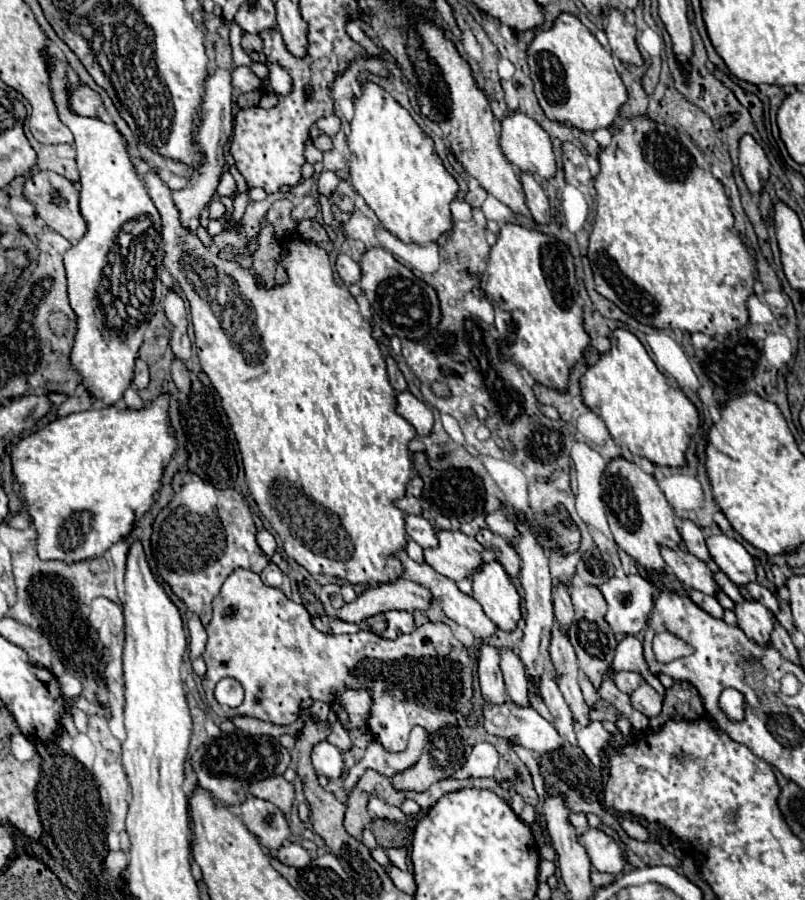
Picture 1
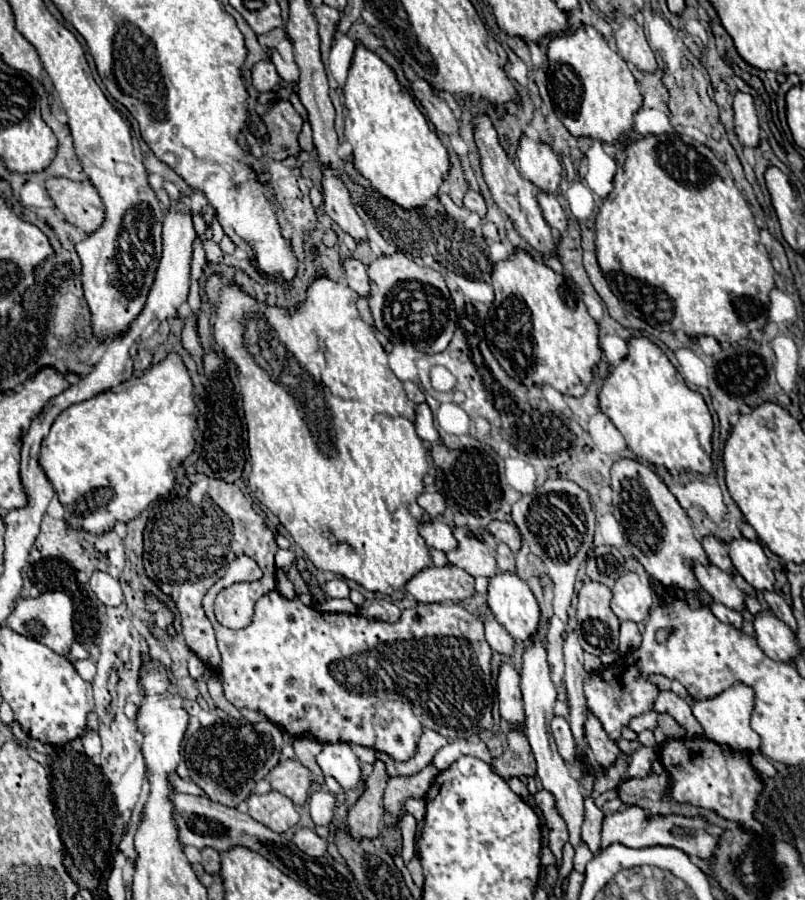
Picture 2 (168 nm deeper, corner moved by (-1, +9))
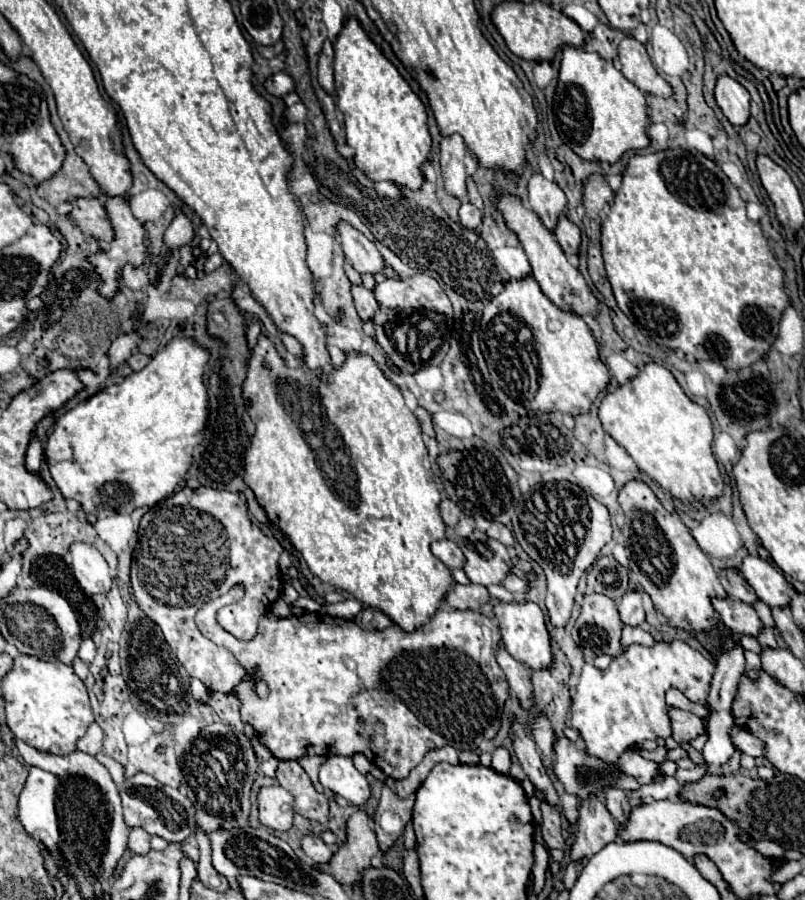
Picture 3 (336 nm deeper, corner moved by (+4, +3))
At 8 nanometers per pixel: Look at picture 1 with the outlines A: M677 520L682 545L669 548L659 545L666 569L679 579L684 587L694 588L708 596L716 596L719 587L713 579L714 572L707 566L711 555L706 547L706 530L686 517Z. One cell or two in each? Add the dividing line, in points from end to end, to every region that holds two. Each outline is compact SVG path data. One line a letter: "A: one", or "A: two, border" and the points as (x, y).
A: two, border (681, 546), (694, 555), (706, 562)

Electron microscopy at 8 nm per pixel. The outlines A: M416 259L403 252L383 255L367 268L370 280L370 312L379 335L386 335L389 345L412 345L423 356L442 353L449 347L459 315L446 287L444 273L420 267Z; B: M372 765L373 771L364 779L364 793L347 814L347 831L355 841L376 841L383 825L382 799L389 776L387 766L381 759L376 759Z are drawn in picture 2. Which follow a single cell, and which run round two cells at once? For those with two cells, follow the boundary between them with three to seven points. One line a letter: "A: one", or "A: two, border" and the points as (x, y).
A: one
B: one

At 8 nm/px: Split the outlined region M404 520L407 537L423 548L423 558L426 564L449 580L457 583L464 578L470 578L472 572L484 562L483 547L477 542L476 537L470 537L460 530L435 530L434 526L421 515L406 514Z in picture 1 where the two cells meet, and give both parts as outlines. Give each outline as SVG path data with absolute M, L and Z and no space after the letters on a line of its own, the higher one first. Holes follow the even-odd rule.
M406 514L404 520L408 539L415 541L423 549L437 546L435 528L426 518L421 515Z
M435 530L437 546L423 549L423 558L435 572L458 581L471 576L484 562L482 545L476 537L460 530Z

